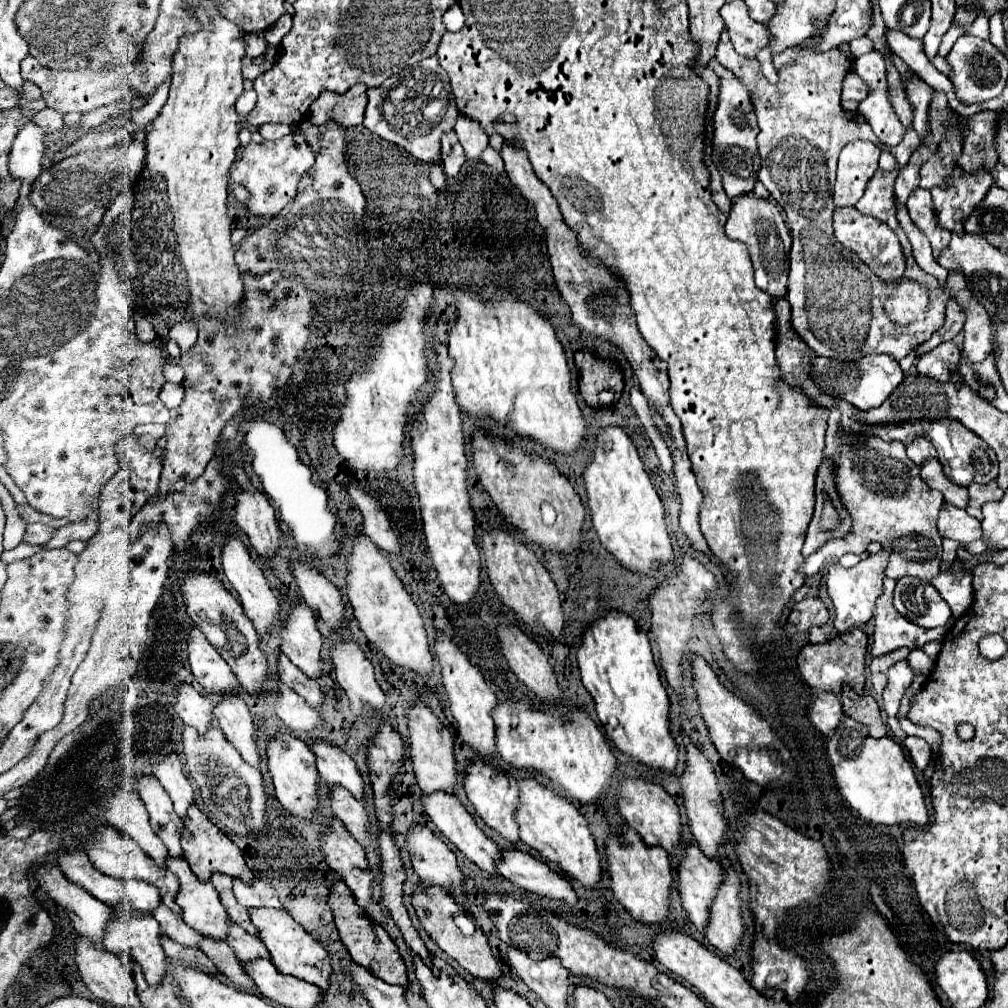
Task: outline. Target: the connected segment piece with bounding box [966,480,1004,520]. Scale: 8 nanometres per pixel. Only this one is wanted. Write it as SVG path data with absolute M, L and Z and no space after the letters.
M992 480L988 484L972 484L972 486L968 486L968 496L970 496L970 500L968 500L966 512L972 518L980 520L982 518L982 512L980 512L982 504L990 502L990 500L1000 500L1004 496L1004 492L998 488L996 480Z

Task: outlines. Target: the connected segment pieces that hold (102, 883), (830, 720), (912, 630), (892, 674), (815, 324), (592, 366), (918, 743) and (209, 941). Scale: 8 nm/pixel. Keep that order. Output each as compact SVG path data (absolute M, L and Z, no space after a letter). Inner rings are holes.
M82 848L74 850L74 852L64 852L58 856L58 866L62 868L64 876L70 878L72 882L80 884L86 892L90 892L94 898L98 898L100 902L104 904L116 904L116 902L128 902L130 908L150 916L152 910L160 904L160 894L156 890L156 886L152 886L150 882L144 882L144 880L138 880L138 878L130 878L130 880L122 880L122 878L112 878L108 874L100 874L94 864L88 860L86 852Z
M820 692L812 704L812 714L810 714L810 720L812 724L820 730L820 732L832 732L838 728L840 720L844 716L844 710L842 710L842 704L838 700L836 694L830 694L830 692Z
M886 578L884 580L884 594L876 602L874 610L874 642L872 642L872 656L894 652L902 646L914 650L922 648L932 640L942 640L946 633L941 633L941 627L933 629L920 628L908 622L904 616L896 612L892 606L892 592L896 582Z
M907 659L892 665L888 669L888 688L884 692L884 710L888 716L896 716L900 708L900 698L917 674L910 668Z
M728 30L722 32L720 44L716 48L716 60L732 70L752 92L754 110L758 116L760 136L758 148L762 154L762 170L760 182L768 188L772 198L782 204L788 228L792 234L792 250L790 250L790 278L788 278L788 302L792 306L792 326L800 334L800 338L818 354L826 358L836 358L844 362L860 360L868 354L890 354L896 360L906 358L910 352L918 352L918 346L930 340L930 336L942 328L944 310L952 290L966 288L966 279L960 270L949 271L946 285L940 286L936 278L924 274L920 266L914 264L910 242L900 230L894 206L894 180L898 172L908 162L910 154L920 144L920 136L912 126L906 128L906 134L898 146L884 146L872 132L870 124L860 116L860 112L848 112L840 106L840 86L844 82L844 74L854 68L852 58L848 60L838 48L828 52L816 52L816 38L800 44L800 52L792 66L780 70L778 84L770 84L756 58L738 56L732 48ZM854 140L870 140L876 146L884 148L892 156L896 156L896 168L892 171L878 169L856 208L886 223L900 237L904 248L906 269L904 278L914 278L928 286L930 304L926 310L926 318L908 324L896 326L884 312L884 284L876 278L868 266L856 258L848 248L840 248L834 240L832 230L832 214L834 202L832 192L836 176L836 160L838 152L844 144Z
M580 350L574 354L576 370L580 374L580 394L584 396L586 404L592 408L598 408L598 394L604 388L612 388L616 396L620 396L624 388L624 376L620 366L614 360L604 360L596 356L594 352Z
M908 736L902 744L906 746L906 750L908 750L914 766L918 770L924 770L928 766L928 762L930 762L930 754L932 754L930 746L922 738L916 738L916 736Z
M202 938L198 942L198 948L216 964L216 968L228 976L234 984L238 984L240 988L246 990L256 990L254 982L250 982L248 974L244 972L242 964L238 962L236 954L232 952L232 948L224 942L224 940L216 940L216 938Z

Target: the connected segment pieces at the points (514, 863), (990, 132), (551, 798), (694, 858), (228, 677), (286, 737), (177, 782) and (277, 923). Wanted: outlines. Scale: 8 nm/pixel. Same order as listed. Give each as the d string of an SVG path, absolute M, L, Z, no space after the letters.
M516 848L500 850L498 874L538 896L558 898L568 904L576 904L578 900L568 878L552 870L546 862Z
M982 110L968 116L968 134L964 134L964 146L958 166L964 166L968 172L976 172L978 168L994 168L994 164L998 162L994 148L996 116L998 114L992 110Z
M518 778L518 786L520 806L516 806L516 822L520 828L520 840L530 844L530 848L544 860L558 864L574 880L584 886L596 886L600 882L600 856L584 816L568 798L554 794L534 778Z
M688 844L686 854L678 864L676 888L682 898L682 906L694 926L704 932L710 904L724 880L724 870L714 858L708 858L696 844Z
M192 626L188 640L188 662L196 680L208 692L234 692L238 682L230 666L220 658L220 654L210 646L206 636Z
M290 732L276 734L266 744L266 766L268 766L268 772L272 776L272 784L276 788L278 802L290 814L310 820L314 808L318 806L318 798L316 798L318 770L316 770L316 758L314 758L310 746Z
M174 752L172 754L164 754L160 758L160 762L154 764L152 774L160 780L162 788L170 794L176 814L186 816L188 806L194 802L194 788L192 788L190 780L186 778L178 756Z
M272 908L250 910L250 918L252 918L252 924L258 930L258 940L264 942L264 946L268 948L272 964L282 974L292 974L292 976L296 976L304 982L316 984L322 990L328 988L330 974L332 974L330 956L300 924L296 924L284 910L272 910Z

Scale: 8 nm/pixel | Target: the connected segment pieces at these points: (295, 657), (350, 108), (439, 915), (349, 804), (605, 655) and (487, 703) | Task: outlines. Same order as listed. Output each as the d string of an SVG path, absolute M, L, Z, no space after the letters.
M298 598L292 606L284 626L280 628L280 638L280 650L292 660L292 664L298 666L310 678L320 678L322 634L316 628L314 612L308 610L308 606L304 606L302 598Z
M356 84L344 94L322 92L318 96L318 100L310 106L308 120L312 124L320 126L334 118L334 122L338 122L340 126L350 128L350 126L362 124L364 108L366 108L366 86Z
M418 886L414 892L412 892L412 906L416 910L416 916L422 924L422 928L428 932L428 936L450 956L454 958L464 970L468 970L472 976L480 978L480 980L486 980L486 982L492 982L492 980L498 980L500 978L500 966L498 962L494 960L492 952L490 952L490 946L488 946L488 938L484 936L484 932L476 926L476 932L472 936L464 936L454 920L452 920L452 912L462 912L462 914L468 914L462 906L456 906L456 900L448 894L448 890L444 890L442 886L428 886L428 888L422 888Z
M330 786L328 796L330 796L330 806L334 816L338 816L338 820L352 834L352 838L356 838L360 844L366 844L366 840L370 838L368 834L370 820L364 806L342 786Z
M608 612L588 626L578 648L578 668L584 688L596 702L596 712L614 740L618 750L638 762L662 770L674 770L678 762L678 746L670 736L670 700L660 682L658 668L650 650L648 636L638 630L636 622L626 614Z
M438 632L434 648L436 648L440 668L442 668L442 684L450 696L450 710L458 722L458 732L462 740L474 750L478 750L480 756L488 760L496 760L498 758L496 742L494 742L496 732L494 732L494 720L490 716L490 710L498 704L496 694L488 688L480 670L470 664L470 660L462 654L462 650L452 642L450 636L446 636L444 632Z

